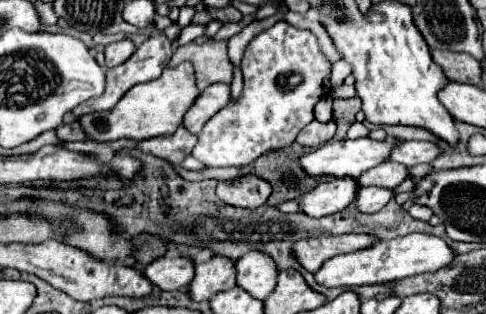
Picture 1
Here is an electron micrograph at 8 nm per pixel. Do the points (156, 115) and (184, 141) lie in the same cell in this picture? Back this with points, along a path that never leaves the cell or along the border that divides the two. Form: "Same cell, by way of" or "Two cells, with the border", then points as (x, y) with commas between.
Two cells, with the border (137, 142), (144, 141), (145, 139), (152, 139), (153, 137), (170, 135), (172, 134), (172, 132), (175, 132), (180, 126), (182, 126)

